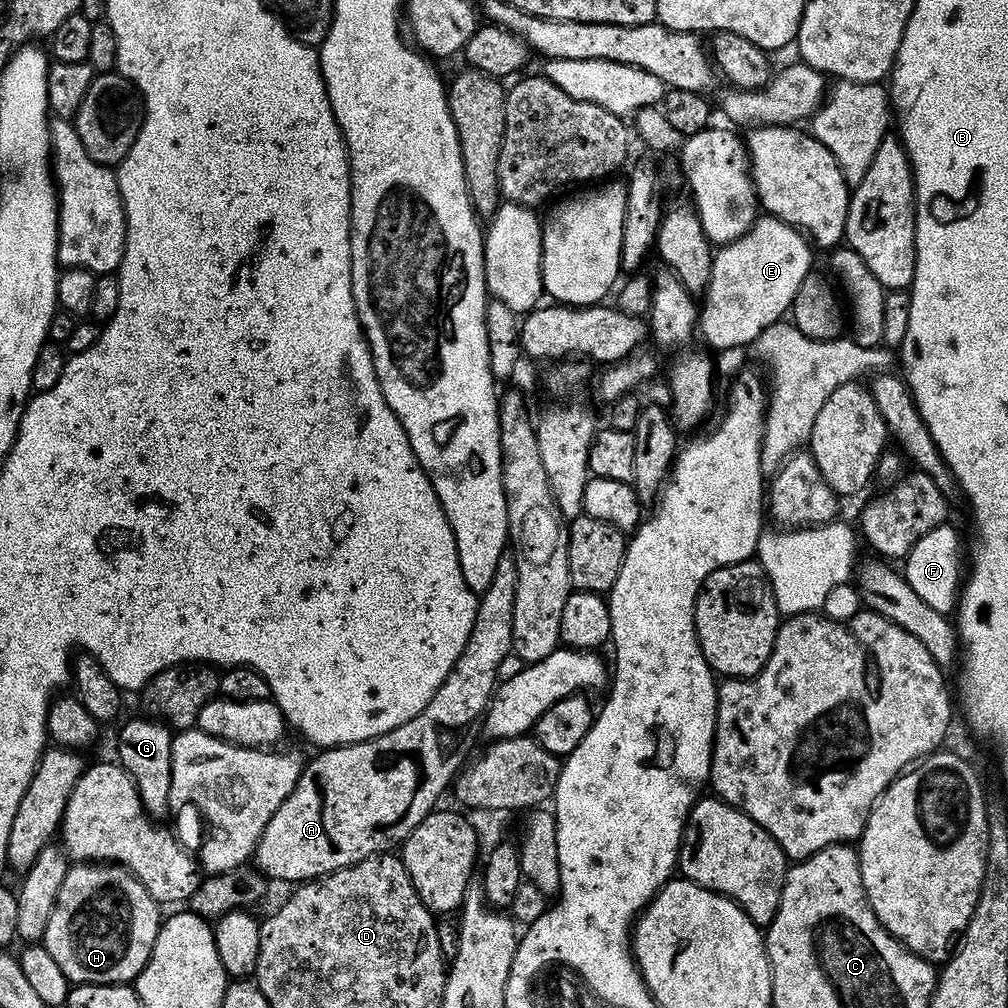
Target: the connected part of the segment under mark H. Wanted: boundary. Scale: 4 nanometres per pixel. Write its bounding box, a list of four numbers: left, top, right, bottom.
[42,862,162,984]

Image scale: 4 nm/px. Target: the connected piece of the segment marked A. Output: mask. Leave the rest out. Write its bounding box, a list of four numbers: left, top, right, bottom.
[254,554,518,882]

